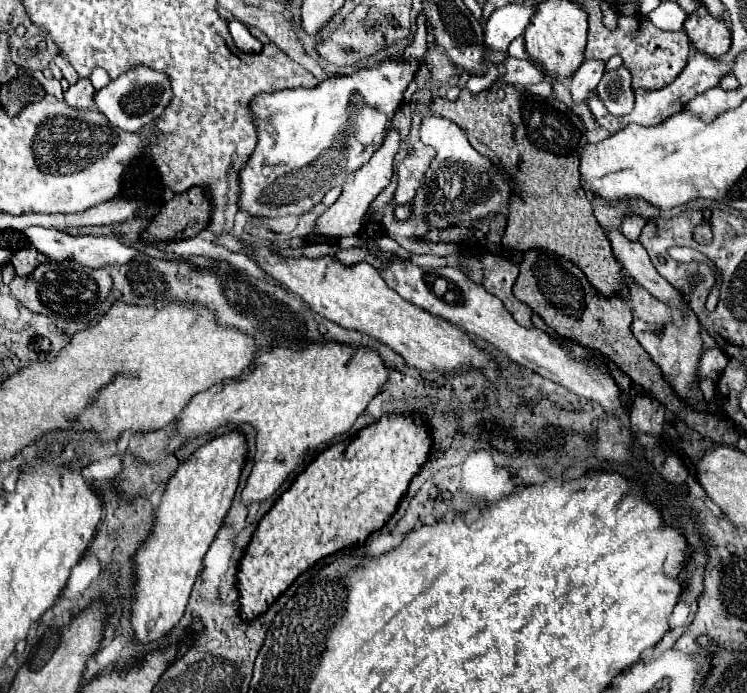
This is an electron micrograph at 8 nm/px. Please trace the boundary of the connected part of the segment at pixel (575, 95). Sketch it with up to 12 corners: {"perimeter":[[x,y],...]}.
{"perimeter":[[585,60],[571,80],[575,104],[589,100],[601,82],[605,64]]}

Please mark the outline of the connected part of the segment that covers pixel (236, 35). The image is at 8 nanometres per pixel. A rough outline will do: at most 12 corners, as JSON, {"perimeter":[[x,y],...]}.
{"perimeter":[[239,20],[229,22],[229,32],[239,50],[261,52],[263,44]]}

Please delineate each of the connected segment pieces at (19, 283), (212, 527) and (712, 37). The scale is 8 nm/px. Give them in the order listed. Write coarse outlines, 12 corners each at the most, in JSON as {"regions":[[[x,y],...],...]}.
{"regions":[[[41,264],[9,288],[25,308],[85,324],[111,292],[105,268]],[[229,432],[167,482],[133,558],[135,644],[165,638],[231,506]],[[705,8],[685,20],[695,50],[717,60],[731,48],[731,32]]]}

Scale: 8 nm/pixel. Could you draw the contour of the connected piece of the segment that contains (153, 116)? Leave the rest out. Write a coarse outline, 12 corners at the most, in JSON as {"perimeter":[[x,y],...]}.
{"perimeter":[[149,68],[95,92],[93,108],[139,132],[161,116],[169,80]]}

